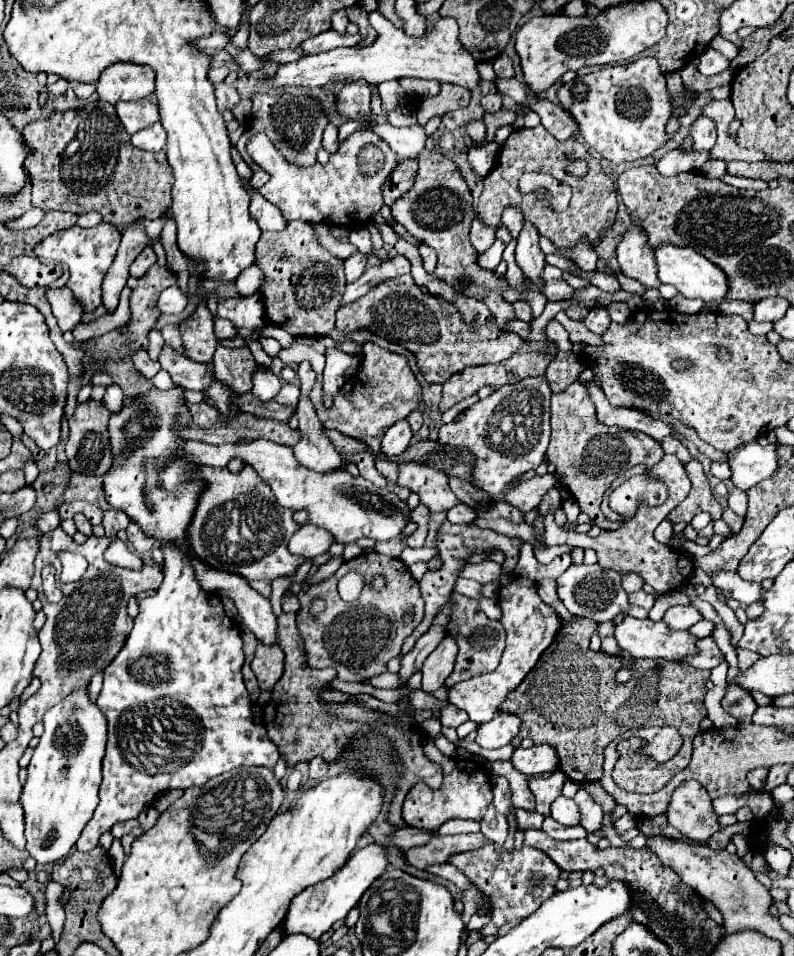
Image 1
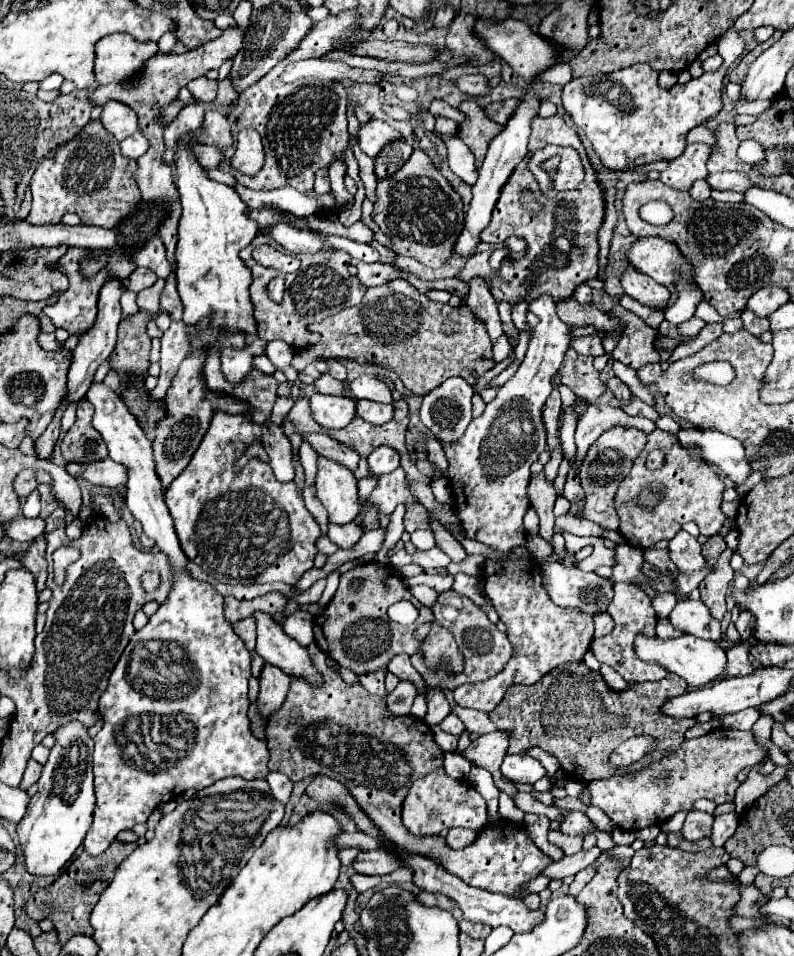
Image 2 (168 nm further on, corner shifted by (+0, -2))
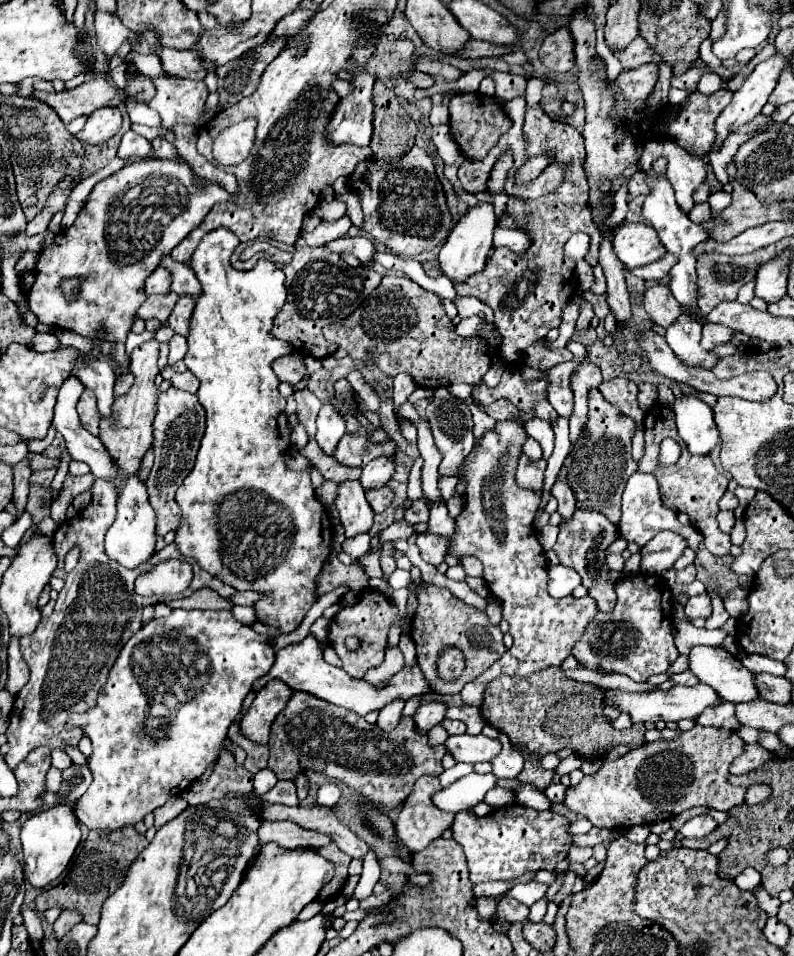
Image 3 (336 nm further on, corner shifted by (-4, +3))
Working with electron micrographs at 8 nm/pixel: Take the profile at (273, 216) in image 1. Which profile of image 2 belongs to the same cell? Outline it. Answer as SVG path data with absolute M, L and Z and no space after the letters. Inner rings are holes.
M278 222L278 224L272 224L266 228L268 230L268 236L272 240L276 240L280 246L284 246L288 252L294 252L294 254L300 254L300 252L316 252L320 248L324 250L330 250L326 244L322 244L320 238L304 232L304 230L298 230L286 222Z

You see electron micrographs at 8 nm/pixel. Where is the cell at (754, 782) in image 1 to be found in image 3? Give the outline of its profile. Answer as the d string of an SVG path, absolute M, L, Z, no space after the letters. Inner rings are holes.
M746 743L744 753L730 763L730 773L732 775L746 775L748 771L756 769L764 761L768 761L768 751L764 747L760 747L758 743Z

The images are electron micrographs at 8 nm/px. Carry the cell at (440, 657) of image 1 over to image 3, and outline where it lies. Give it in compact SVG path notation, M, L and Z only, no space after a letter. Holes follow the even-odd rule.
M426 701L426 703L422 703L422 705L416 709L416 713L412 715L414 725L416 725L416 731L418 731L418 733L426 733L426 731L430 731L434 725L442 723L446 709L448 709L448 707L446 707L442 701Z

